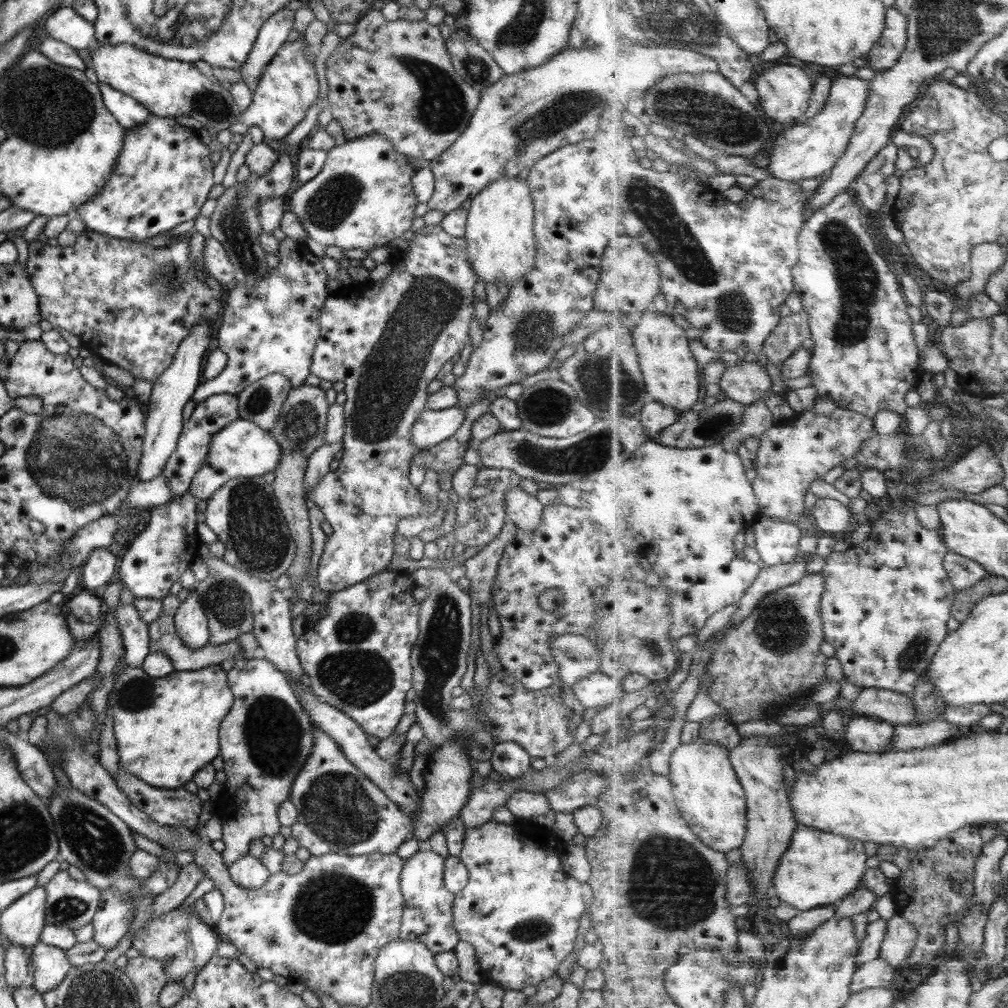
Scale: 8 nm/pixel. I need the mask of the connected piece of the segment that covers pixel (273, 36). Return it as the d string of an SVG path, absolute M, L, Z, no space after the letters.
M289 5L281 9L279 13L271 15L261 26L245 64L238 69L241 73L241 81L247 86L259 81L263 68L269 64L279 48L286 42L293 22L294 5Z

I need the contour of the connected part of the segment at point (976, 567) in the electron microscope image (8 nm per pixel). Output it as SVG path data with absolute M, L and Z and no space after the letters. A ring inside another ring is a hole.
M953 552L945 556L944 567L957 591L976 585L989 574L979 562Z

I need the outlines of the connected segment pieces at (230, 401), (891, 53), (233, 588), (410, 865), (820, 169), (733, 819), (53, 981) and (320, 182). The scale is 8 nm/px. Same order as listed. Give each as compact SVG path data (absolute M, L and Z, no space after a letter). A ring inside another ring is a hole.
M235 394L209 396L209 398L194 406L187 422L182 423L175 450L165 461L165 466L162 468L162 474L169 484L169 490L171 490L171 501L175 500L177 496L183 496L188 491L193 474L201 466L202 460L205 460L209 440L212 439L213 433L237 418L237 397Z
M892 5L887 10L885 31L881 35L881 41L875 43L875 47L868 55L868 63L876 73L889 71L891 67L897 65L901 54L907 48L907 30L907 16L895 5Z
M205 577L205 580L195 584L193 588L198 594L201 607L208 622L208 642L212 645L223 644L224 642L236 639L239 634L252 630L252 610L250 598L238 584L229 578L216 579Z
M423 845L413 856L404 860L399 873L399 890L403 905L398 939L420 942L433 955L451 951L459 942L452 925L451 907L454 894L444 887L443 865L444 858Z
M853 75L835 78L832 82L830 97L823 110L805 122L795 122L785 127L782 134L773 142L770 149L771 164L769 172L779 180L797 180L815 178L825 172L831 172L836 162L849 148L850 141L856 133L856 122L864 114L868 103L870 82L856 78Z
M701 738L691 744L682 742L673 753L668 775L676 803L693 832L716 851L726 853L740 849L748 831L748 798L732 766L730 750Z
M42 942L32 946L28 965L31 969L29 985L39 994L56 988L72 968L64 951Z
M377 134L343 140L326 151L321 170L311 180L301 184L289 198L290 211L299 219L305 231L304 243L309 252L320 259L328 246L336 246L342 251L359 248L367 252L387 245L389 240L399 238L405 230L410 230L418 203L410 181L417 168L411 167L410 161L410 158L393 150L387 138Z

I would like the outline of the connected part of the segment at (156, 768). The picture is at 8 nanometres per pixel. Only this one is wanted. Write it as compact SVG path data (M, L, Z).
M124 664L115 678L112 692L112 720L117 740L118 766L137 776L153 788L179 788L193 774L209 764L219 750L221 718L228 714L233 702L232 692L226 683L226 672L219 664L193 671L173 671L161 678L151 678L140 668Z

